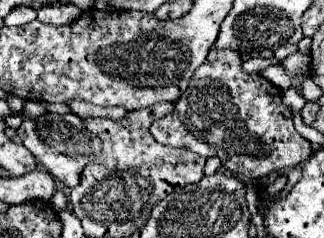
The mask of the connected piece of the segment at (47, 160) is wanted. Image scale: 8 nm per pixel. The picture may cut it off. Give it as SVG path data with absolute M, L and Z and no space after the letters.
M44 113L40 117L26 119L16 129L16 135L20 137L22 145L36 157L36 161L46 171L50 171L56 179L60 179L66 187L74 187L74 183L78 183L80 171L88 163L92 163L100 151L100 141L96 139L96 135L84 129L82 119L72 113L64 113L64 115Z

